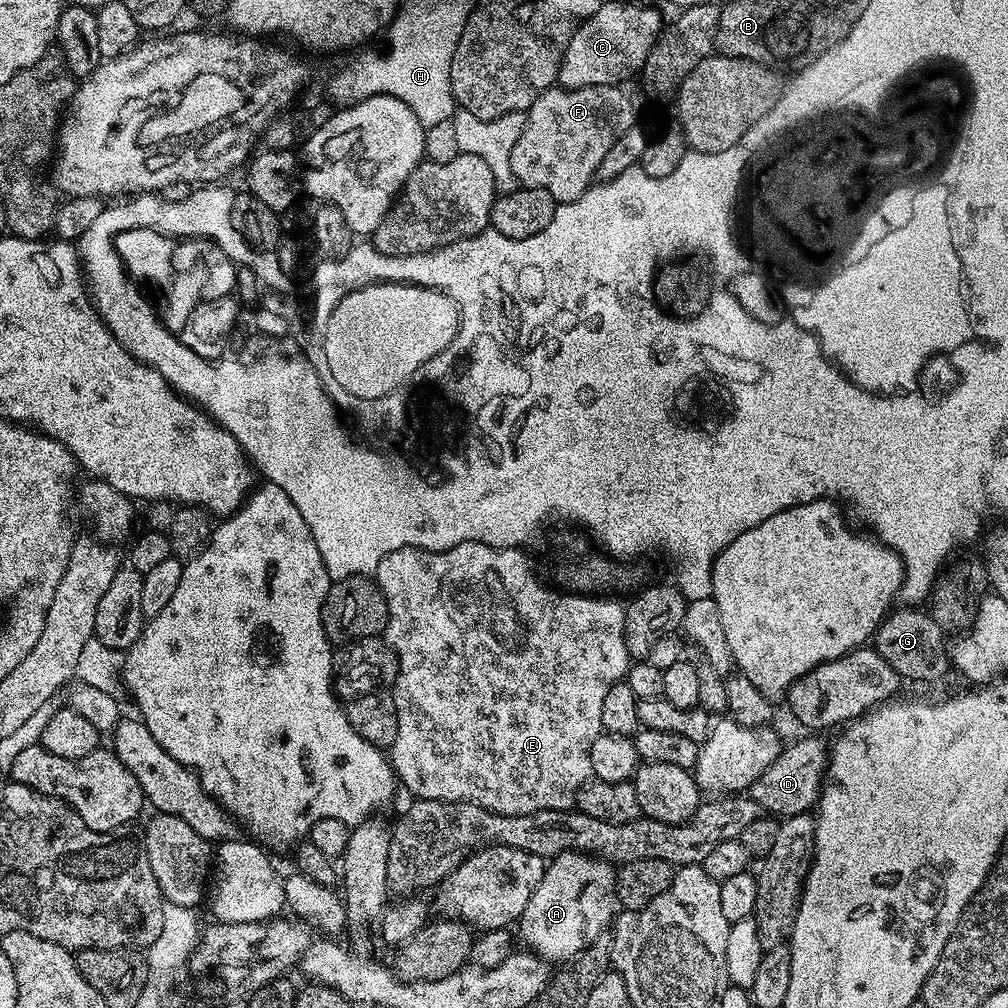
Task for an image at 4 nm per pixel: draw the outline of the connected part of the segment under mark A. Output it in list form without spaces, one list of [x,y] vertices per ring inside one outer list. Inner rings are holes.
[[[575,850],[551,857],[547,861],[542,882],[538,882],[534,894],[530,894],[530,902],[526,902],[526,910],[518,921],[520,936],[525,944],[523,947],[545,962],[567,962],[573,956],[577,956],[583,948],[590,946],[613,923],[614,913],[618,908],[616,873],[617,869],[609,861]]]

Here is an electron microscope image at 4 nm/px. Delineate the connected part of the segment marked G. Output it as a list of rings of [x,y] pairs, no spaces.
[[[900,606],[889,611],[876,628],[874,647],[878,655],[886,658],[890,666],[905,681],[936,680],[950,672],[950,648],[944,645],[945,629],[936,623],[935,615],[928,616],[924,610],[915,610],[910,606]]]

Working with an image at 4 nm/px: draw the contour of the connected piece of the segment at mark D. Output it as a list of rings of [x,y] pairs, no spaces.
[[[808,734],[805,740],[796,740],[792,745],[781,747],[778,758],[762,770],[762,774],[750,785],[750,797],[758,806],[768,814],[776,818],[785,816],[797,816],[803,812],[811,813],[815,809],[819,799],[820,790],[826,779],[826,744],[819,740],[819,735]]]

